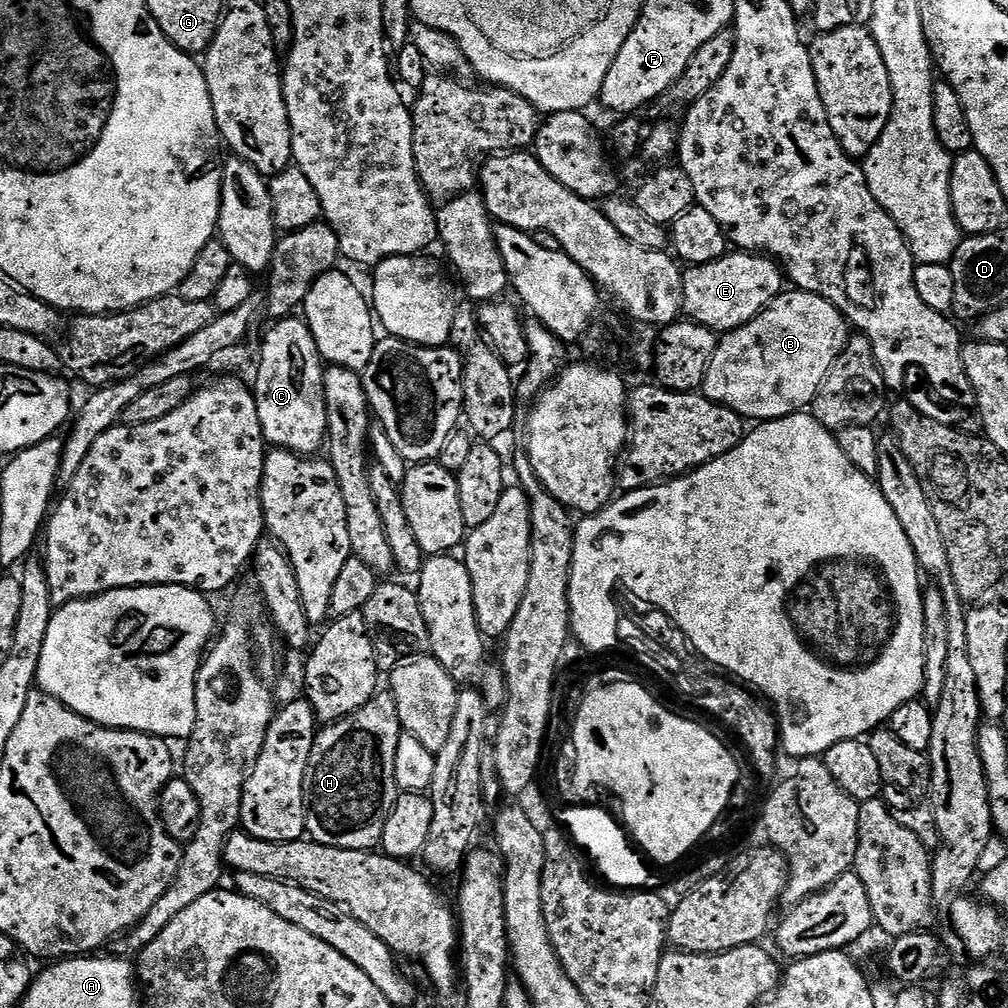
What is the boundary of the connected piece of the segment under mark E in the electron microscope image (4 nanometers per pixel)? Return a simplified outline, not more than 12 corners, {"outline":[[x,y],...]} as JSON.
{"outline":[[767,254],[684,272],[683,315],[727,334],[785,291]]}

